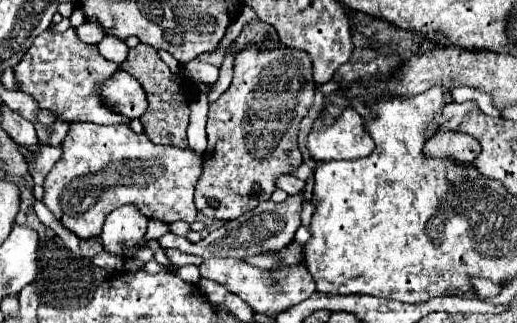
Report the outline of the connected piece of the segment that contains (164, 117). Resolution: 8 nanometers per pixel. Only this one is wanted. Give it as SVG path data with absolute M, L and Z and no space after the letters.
M138 43L128 51L126 61L120 65L122 71L140 79L146 95L148 95L148 111L140 117L146 137L158 145L174 145L174 147L188 147L186 141L186 127L190 119L190 105L188 105L188 83L178 83L170 71L170 67L158 57L158 51L146 43Z

